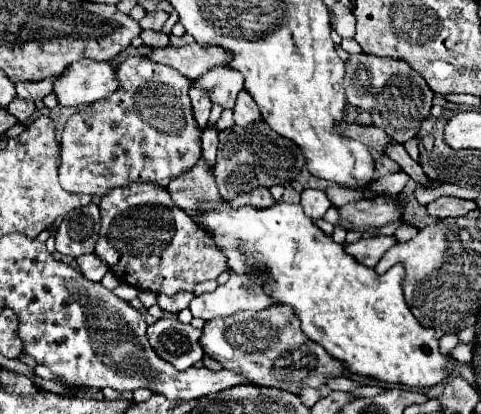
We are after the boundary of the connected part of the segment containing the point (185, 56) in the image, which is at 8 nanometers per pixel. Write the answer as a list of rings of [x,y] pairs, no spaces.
[[[193,43],[187,47],[167,45],[161,49],[153,49],[149,59],[163,63],[163,65],[167,63],[169,67],[185,75],[189,81],[195,81],[209,69],[227,67],[233,55],[229,55],[229,51],[221,51],[219,47],[199,47],[199,43]]]

